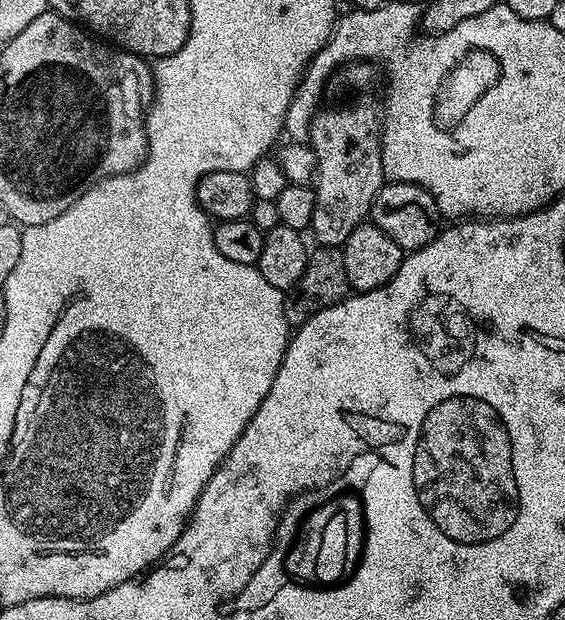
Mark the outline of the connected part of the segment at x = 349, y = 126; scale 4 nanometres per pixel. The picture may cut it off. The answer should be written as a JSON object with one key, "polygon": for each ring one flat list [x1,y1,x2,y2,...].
{"polygon":[[353,62,343,65,336,69,330,77,330,83,327,85,326,92,332,95,333,104,323,105,322,110,317,111,316,115,312,117,312,129,308,135,310,146,314,150,316,155,316,182,315,190,316,197,314,198,314,218,312,219,312,227,310,229,310,236,316,239,317,245,325,248,340,248,346,242,346,238,350,238,350,234,354,234,354,230,362,223,365,223,369,219,372,211,372,203,374,198,378,194,378,190,382,185,386,183,386,177,384,174,384,167,382,166,382,154,380,153,380,134,382,131,382,108,378,103,378,96,376,100,376,72,377,69,368,62]]}

